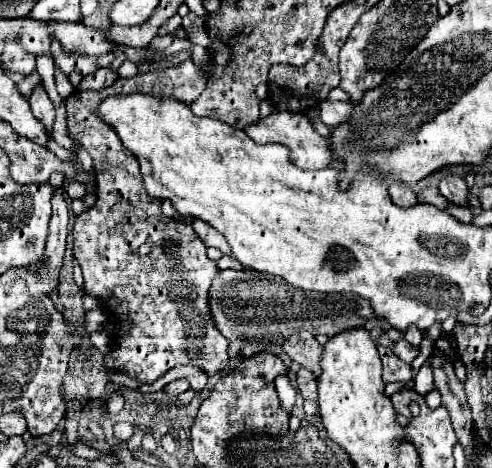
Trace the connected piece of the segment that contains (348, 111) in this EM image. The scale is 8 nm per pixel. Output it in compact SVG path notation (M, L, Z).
M322 102L320 106L320 120L326 126L338 126L352 118L352 104L350 102Z

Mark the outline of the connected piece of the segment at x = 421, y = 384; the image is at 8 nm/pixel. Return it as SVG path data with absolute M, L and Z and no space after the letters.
M426 364L420 368L414 384L416 384L414 390L416 390L418 394L422 394L422 396L426 396L426 394L434 388L434 384L432 384L432 374L430 374L430 368L426 368Z

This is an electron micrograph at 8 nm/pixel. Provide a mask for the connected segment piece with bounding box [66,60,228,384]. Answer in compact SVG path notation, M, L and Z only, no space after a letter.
M184 60L182 64L166 70L138 74L128 80L118 78L112 86L100 92L92 90L74 92L66 98L68 122L70 122L68 130L72 136L80 140L80 144L92 156L94 176L96 176L96 204L88 212L76 216L74 224L74 254L82 266L84 290L102 300L100 306L104 312L108 312L106 314L108 320L132 322L128 334L114 336L112 350L104 356L108 382L112 382L114 374L124 374L142 384L152 384L178 364L192 364L204 370L208 376L214 376L222 372L228 362L228 342L214 324L210 312L210 296L208 296L212 280L220 274L218 264L206 256L206 246L196 236L192 224L178 222L162 214L162 200L150 198L144 190L136 156L130 154L130 150L126 150L114 128L110 128L102 118L98 118L98 114L94 114L98 110L98 104L108 96L132 94L132 92L150 92L160 98L172 96L190 106L204 92L204 88L206 88L206 78L202 76L200 68L192 60Z

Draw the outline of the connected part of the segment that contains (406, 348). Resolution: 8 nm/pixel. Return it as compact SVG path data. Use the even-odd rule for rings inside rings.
M400 340L400 342L396 342L394 354L396 354L398 358L402 358L404 362L412 364L412 362L418 358L418 354L420 354L420 346L412 346L410 342L406 342L406 340Z

